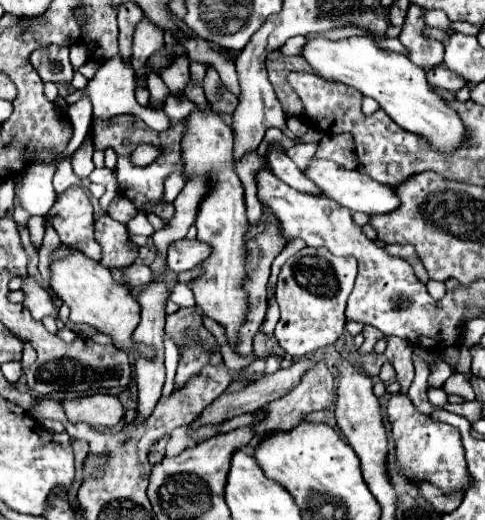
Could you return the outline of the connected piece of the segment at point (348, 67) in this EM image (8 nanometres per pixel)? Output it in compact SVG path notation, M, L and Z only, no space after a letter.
M324 37L306 39L300 55L320 77L344 83L378 101L378 105L392 117L392 121L410 133L426 137L432 147L450 153L464 143L464 125L460 117L446 105L440 95L430 89L424 69L414 65L408 57L380 49L370 37L348 37L338 41Z

